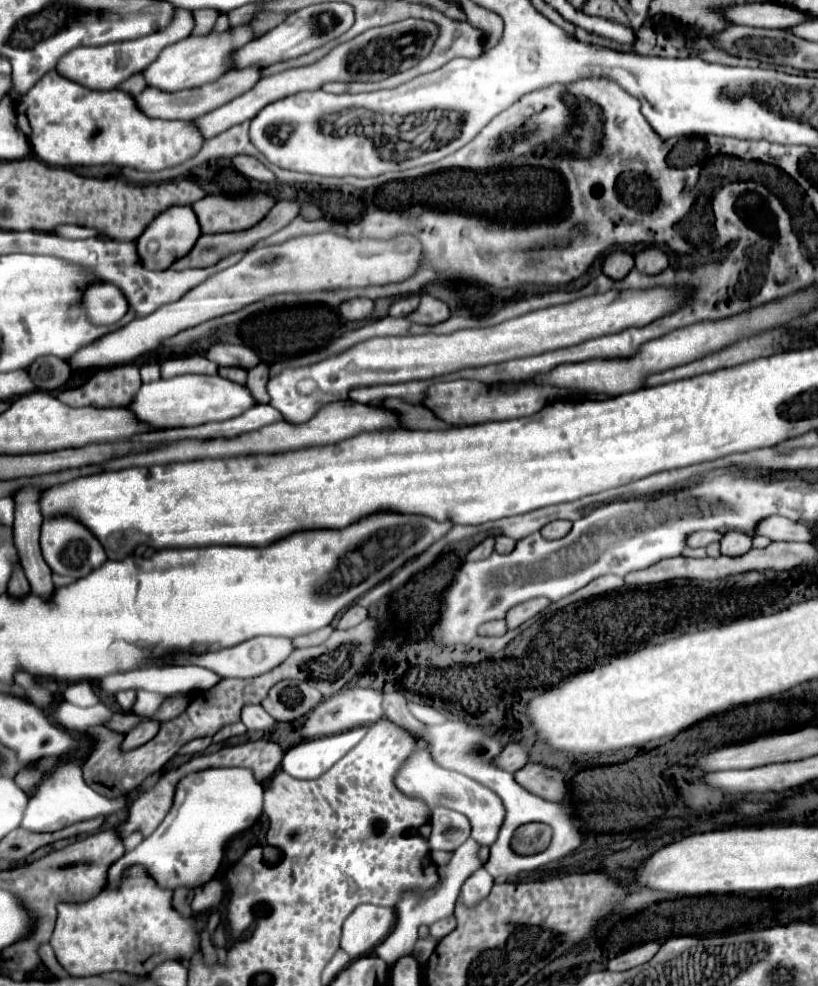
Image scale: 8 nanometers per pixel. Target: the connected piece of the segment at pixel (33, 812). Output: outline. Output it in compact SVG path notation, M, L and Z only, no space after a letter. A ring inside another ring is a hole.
M61 762L59 768L55 768L55 772L51 772L51 776L47 776L47 780L41 780L35 796L29 800L21 828L27 828L31 832L55 832L55 830L61 830L69 824L81 822L81 820L109 816L109 814L125 808L125 804L127 804L125 796L109 800L109 798L97 794L95 790L91 790L83 780L81 766L77 762Z

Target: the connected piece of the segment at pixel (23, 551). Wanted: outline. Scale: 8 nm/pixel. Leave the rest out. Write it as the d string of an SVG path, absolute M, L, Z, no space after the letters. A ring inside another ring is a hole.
M25 486L21 490L15 492L15 546L19 550L21 556L21 564L25 570L25 576L31 584L31 590L43 598L43 600L51 600L53 592L55 592L55 584L51 578L51 568L45 564L43 556L41 556L41 548L39 548L39 530L43 524L43 516L39 516L39 492L43 492L41 486Z

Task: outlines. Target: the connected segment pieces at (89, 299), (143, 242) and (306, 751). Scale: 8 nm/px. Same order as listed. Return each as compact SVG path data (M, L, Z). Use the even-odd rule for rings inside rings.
M109 282L91 286L85 294L85 308L95 324L115 324L127 312L127 300L121 290Z
M171 206L169 210L161 212L139 236L139 256L143 264L149 268L169 268L175 260L183 258L193 246L195 240L201 236L201 228L197 216L191 206Z
M361 726L329 738L301 742L291 750L287 750L281 768L293 778L319 778L341 756L345 756L363 738L365 732L367 726Z

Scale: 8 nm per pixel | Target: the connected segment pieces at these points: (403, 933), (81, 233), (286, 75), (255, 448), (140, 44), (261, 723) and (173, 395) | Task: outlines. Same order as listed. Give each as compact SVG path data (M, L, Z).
M467 838L467 840L455 850L453 858L451 858L445 868L442 869L441 866L437 867L439 884L437 884L433 890L429 890L429 892L425 892L425 894L415 892L415 896L413 896L413 892L411 892L411 896L409 896L409 892L405 894L405 898L397 904L397 924L395 924L393 932L381 942L381 946L375 948L375 952L377 952L379 958L383 958L389 966L393 966L399 958L411 954L411 948L415 946L415 940L417 940L417 928L419 928L419 926L423 926L423 924L425 924L425 926L431 926L435 920L445 918L445 916L450 916L454 913L456 900L462 884L471 876L471 872L475 872L477 868L483 866L483 862L479 860L479 848L481 848L481 846L479 846L473 838Z
M59 226L55 230L55 234L59 234L61 238L91 238L91 236L99 236L99 230L95 228L85 228L85 226Z
M409 18L409 20L395 22L395 24L381 26L381 28L371 28L367 32L359 34L357 38L353 38L351 42L339 44L325 58L321 58L319 62L315 62L311 66L293 68L293 70L285 70L285 72L269 76L269 78L261 78L251 90L247 90L245 94L237 96L235 100L223 104L221 108L217 108L201 118L195 118L193 124L199 128L201 136L205 140L209 140L209 138L225 132L231 126L253 120L261 108L265 108L267 104L281 100L289 94L295 94L301 90L319 90L321 84L333 82L333 80L335 82L353 82L353 80L379 82L379 80L387 78L389 74L415 66L423 56L427 56L431 52L435 38L437 38L435 24L431 24L427 20L417 20L417 18Z
M331 402L325 404L309 422L305 424L287 424L287 422L275 422L269 426L263 426L259 430L235 436L235 438L215 438L207 442L199 440L183 440L175 442L171 446L153 450L153 452L143 452L143 454L131 454L125 458L117 458L111 462L105 462L101 468L105 470L119 470L119 468L129 468L129 466L151 466L151 464L169 464L169 462L179 462L179 460L197 460L197 458L223 458L223 456L241 456L241 454L277 454L277 452L287 452L287 450L297 450L297 448L307 448L307 446L323 446L323 444L337 444L339 440L347 440L359 432L373 432L373 430L387 430L387 428L399 428L399 416L391 414L381 408L365 406L359 402Z
M177 10L173 20L171 20L171 24L167 24L167 28L163 28L163 32L153 32L149 36L143 36L139 40L129 40L129 42L115 42L115 44L105 44L105 46L75 48L75 50L67 52L67 56L63 56L59 60L55 70L61 76L67 76L69 80L75 80L75 82L83 84L85 88L95 88L95 90L117 88L129 76L133 76L137 72L143 72L151 64L151 60L155 60L159 56L159 52L165 46L175 44L179 40L187 38L191 34L193 26L195 26L193 12L191 10Z
M245 704L243 712L241 712L241 722L249 730L267 730L269 726L273 726L275 720L263 710L263 706L259 706L259 704Z
M175 376L169 380L157 380L143 384L131 404L131 412L153 428L183 428L211 422L209 418L235 418L253 408L255 400L245 386L239 386L221 376Z

